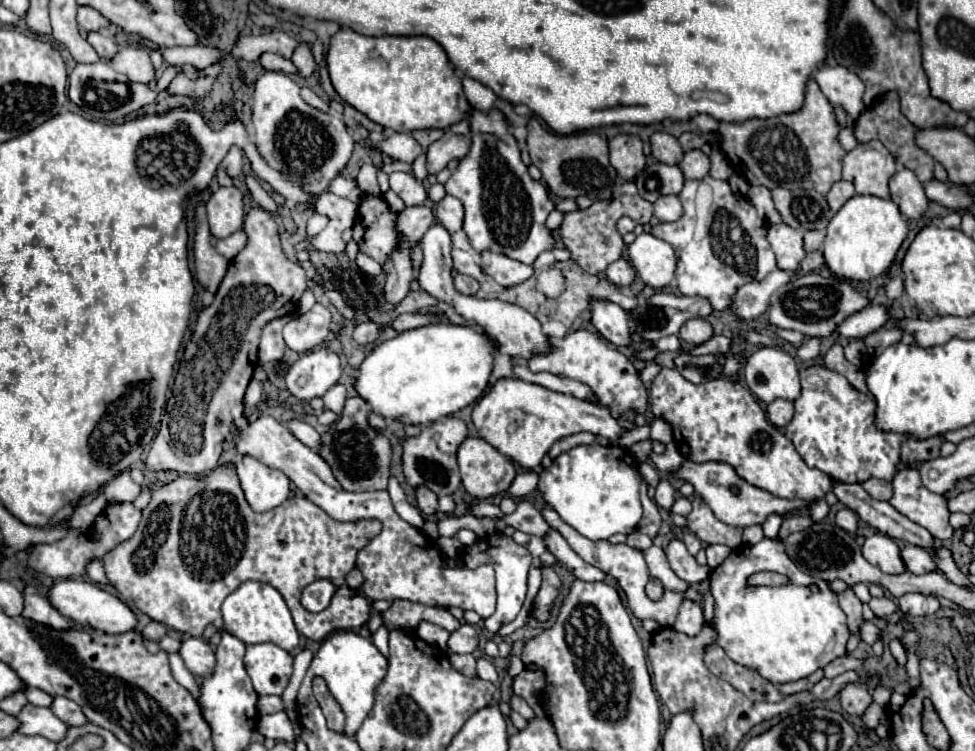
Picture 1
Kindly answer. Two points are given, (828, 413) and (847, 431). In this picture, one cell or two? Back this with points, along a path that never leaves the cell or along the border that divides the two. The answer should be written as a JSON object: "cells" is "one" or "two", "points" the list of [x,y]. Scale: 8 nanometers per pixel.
{"cells":"one","points":[[847,432]]}

